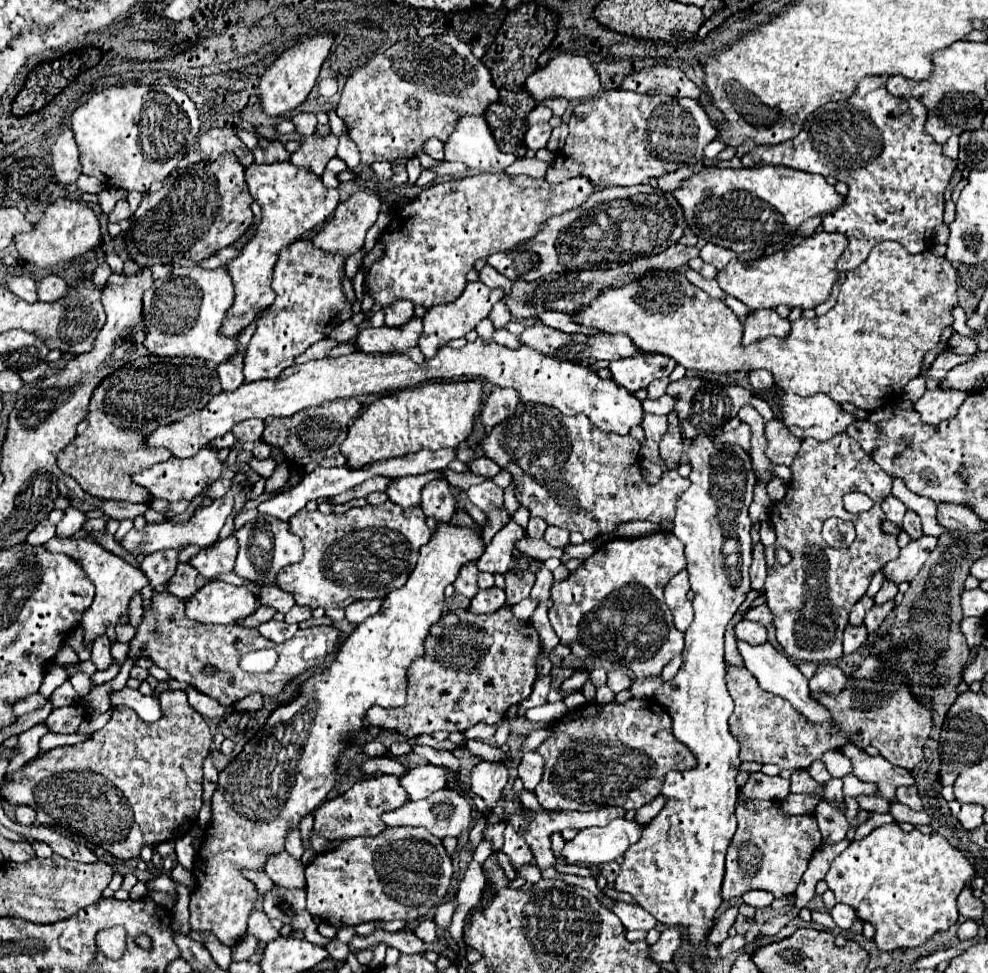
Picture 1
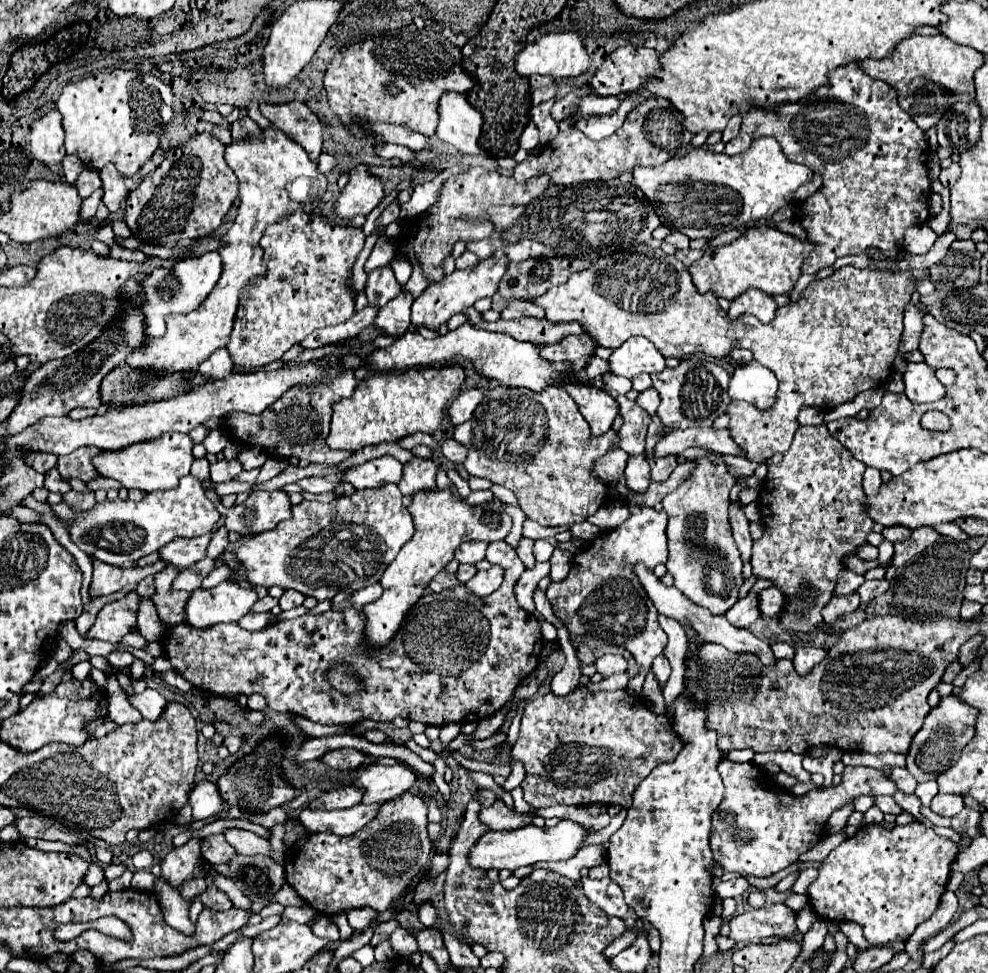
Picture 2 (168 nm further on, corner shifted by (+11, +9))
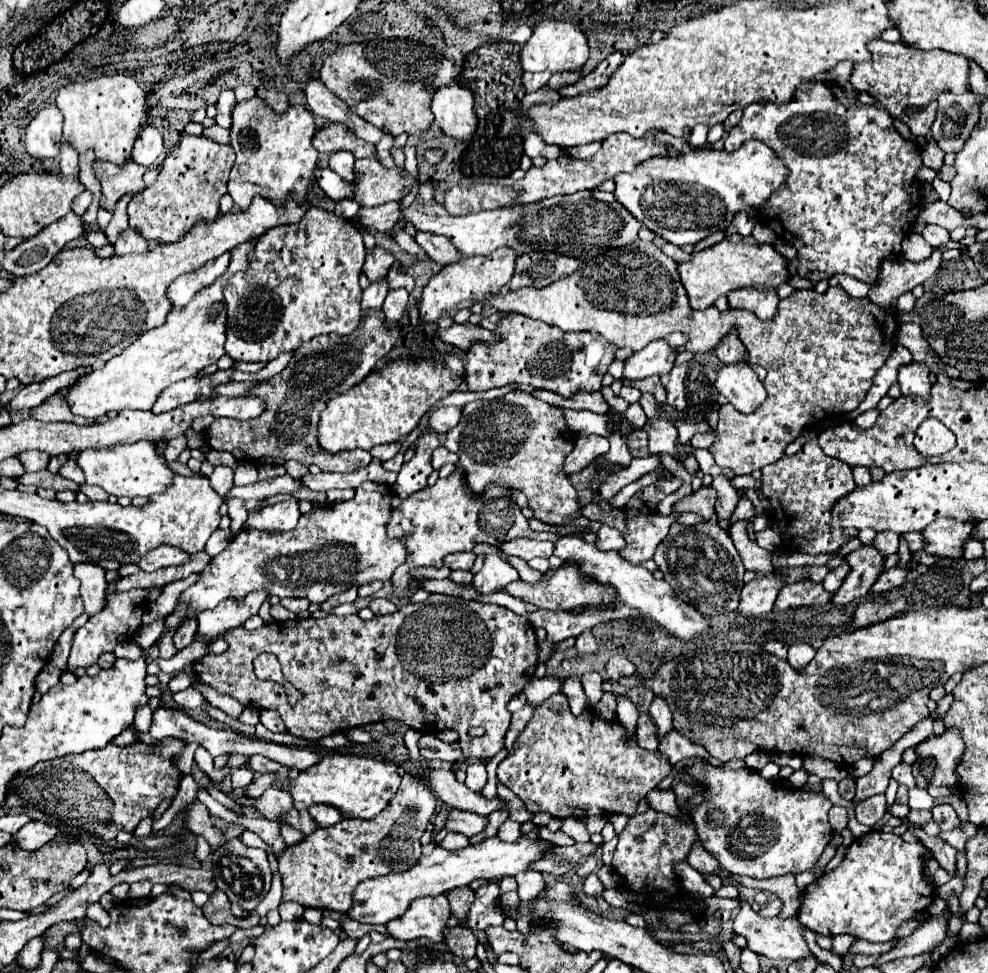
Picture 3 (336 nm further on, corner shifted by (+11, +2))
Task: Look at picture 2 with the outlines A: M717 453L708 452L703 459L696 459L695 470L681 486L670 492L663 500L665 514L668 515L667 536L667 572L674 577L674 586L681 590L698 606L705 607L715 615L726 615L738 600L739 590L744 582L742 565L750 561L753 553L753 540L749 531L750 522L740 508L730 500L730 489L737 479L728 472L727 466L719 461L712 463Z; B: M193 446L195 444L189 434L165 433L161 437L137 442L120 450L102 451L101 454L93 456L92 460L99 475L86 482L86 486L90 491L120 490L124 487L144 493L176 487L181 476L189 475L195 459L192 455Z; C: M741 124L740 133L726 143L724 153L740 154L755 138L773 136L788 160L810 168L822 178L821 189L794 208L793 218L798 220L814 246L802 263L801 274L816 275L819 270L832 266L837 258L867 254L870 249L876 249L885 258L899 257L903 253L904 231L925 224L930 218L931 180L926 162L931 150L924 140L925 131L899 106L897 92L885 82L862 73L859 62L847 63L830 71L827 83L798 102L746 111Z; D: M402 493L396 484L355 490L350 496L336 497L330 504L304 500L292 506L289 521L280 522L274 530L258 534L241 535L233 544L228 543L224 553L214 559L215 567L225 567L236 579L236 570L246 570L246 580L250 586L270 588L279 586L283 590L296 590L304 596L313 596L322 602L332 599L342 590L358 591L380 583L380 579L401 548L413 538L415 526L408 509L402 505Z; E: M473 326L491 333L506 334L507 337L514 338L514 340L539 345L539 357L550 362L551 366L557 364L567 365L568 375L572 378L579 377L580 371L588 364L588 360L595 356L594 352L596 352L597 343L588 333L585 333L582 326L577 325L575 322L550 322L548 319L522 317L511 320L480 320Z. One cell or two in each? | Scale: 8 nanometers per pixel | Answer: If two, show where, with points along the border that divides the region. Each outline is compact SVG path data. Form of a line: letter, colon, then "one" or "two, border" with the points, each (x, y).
A: two, border (731, 501), (728, 504), (726, 518), (729, 523), (730, 535), (743, 562)
B: two, border (98, 475), (113, 478), (123, 486)
C: one
D: one
E: two, border (584, 333), (567, 334), (557, 341), (539, 345)

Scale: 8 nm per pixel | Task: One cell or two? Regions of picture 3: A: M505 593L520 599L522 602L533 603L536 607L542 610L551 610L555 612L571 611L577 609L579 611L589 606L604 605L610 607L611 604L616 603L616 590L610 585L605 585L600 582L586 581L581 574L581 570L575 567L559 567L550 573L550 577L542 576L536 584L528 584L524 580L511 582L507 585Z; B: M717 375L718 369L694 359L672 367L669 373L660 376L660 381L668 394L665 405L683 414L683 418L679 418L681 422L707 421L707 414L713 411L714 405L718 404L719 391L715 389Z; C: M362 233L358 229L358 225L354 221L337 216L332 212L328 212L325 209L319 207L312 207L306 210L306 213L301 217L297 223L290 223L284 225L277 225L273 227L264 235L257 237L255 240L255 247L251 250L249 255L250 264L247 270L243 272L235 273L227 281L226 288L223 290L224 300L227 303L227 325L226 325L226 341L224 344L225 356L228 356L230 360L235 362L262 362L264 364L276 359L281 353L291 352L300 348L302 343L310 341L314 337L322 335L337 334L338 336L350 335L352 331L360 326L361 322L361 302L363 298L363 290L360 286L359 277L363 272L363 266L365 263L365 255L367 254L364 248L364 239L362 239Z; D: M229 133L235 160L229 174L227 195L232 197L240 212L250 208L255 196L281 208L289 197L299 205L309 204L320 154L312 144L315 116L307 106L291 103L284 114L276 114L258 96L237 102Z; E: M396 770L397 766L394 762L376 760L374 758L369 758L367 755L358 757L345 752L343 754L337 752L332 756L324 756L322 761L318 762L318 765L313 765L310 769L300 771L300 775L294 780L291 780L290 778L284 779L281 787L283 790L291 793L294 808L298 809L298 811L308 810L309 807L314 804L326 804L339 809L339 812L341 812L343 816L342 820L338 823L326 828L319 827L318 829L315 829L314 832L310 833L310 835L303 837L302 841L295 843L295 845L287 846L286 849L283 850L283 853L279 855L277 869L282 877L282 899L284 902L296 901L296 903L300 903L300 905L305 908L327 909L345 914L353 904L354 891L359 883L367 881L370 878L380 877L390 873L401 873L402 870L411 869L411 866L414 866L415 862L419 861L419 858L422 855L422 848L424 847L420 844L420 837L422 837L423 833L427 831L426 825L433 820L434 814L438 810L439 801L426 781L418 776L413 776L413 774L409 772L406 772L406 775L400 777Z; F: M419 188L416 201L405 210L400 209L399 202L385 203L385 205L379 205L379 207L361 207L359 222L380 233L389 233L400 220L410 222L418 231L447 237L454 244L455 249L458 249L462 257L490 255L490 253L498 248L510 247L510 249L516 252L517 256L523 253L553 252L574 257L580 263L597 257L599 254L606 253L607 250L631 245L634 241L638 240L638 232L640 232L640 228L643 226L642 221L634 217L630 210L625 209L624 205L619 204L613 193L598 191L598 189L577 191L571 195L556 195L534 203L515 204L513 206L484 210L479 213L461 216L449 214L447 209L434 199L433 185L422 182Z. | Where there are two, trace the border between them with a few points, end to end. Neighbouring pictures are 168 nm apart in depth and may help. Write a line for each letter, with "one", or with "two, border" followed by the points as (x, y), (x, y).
A: one
B: one
C: one
D: one
E: two, border (401, 777), (399, 786), (389, 803), (372, 819), (360, 819), (358, 817), (343, 818)
F: one

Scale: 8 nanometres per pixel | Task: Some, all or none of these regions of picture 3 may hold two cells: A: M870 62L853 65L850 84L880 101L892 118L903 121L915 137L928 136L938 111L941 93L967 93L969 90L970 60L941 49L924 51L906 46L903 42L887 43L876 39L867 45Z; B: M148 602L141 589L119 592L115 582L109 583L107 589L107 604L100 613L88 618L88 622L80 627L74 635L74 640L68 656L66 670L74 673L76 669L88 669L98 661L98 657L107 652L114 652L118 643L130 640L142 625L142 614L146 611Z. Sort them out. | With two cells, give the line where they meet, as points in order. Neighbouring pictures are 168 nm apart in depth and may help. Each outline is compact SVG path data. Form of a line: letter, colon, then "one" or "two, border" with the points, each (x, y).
A: one
B: one

